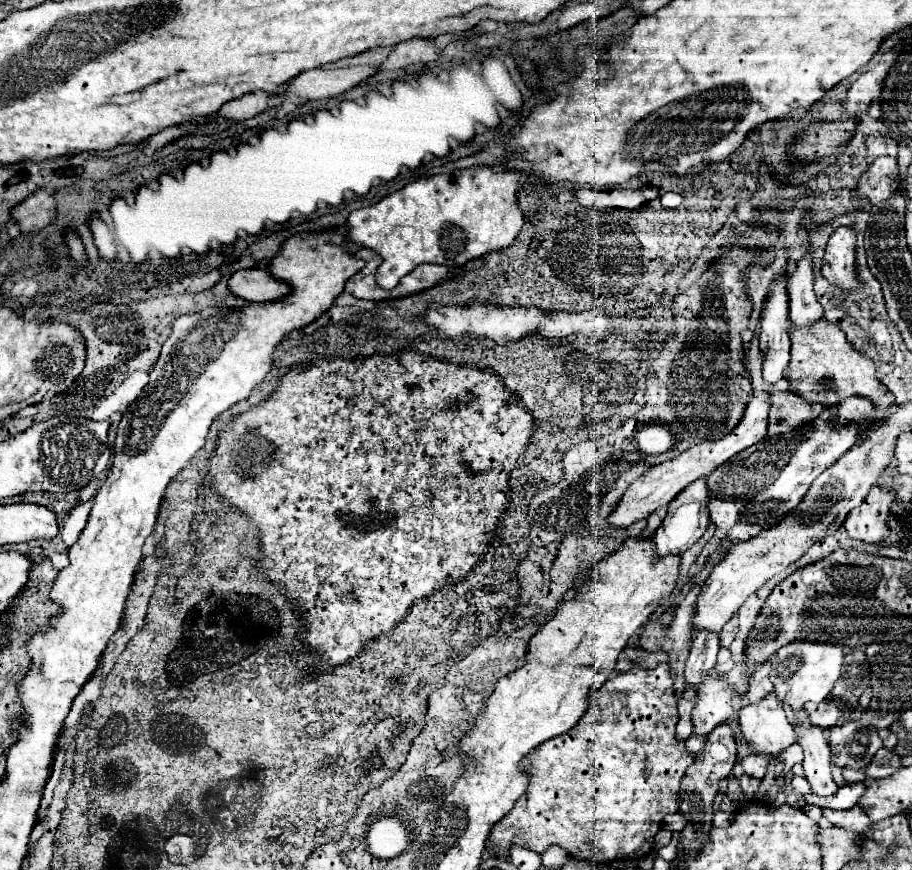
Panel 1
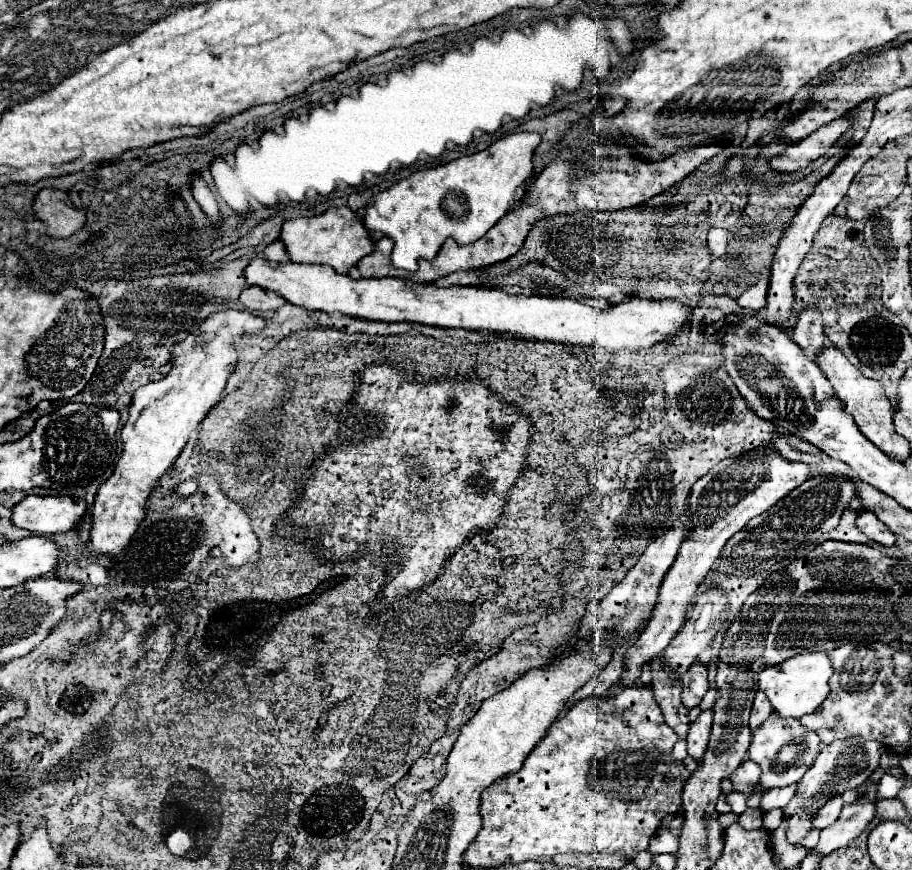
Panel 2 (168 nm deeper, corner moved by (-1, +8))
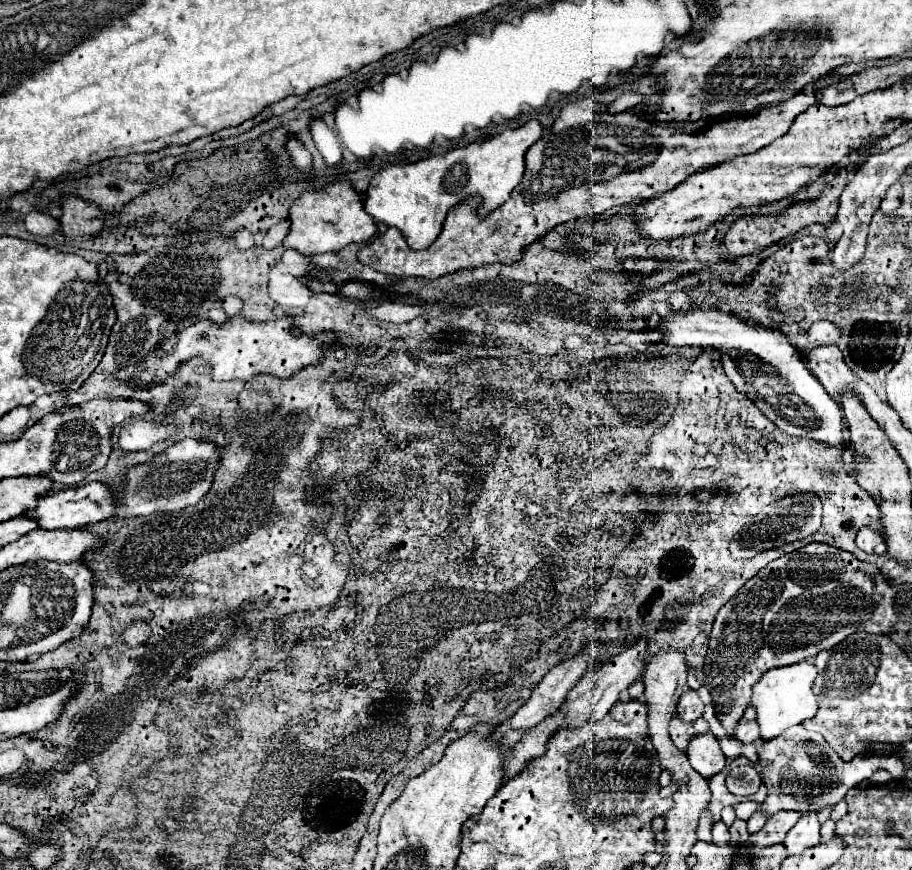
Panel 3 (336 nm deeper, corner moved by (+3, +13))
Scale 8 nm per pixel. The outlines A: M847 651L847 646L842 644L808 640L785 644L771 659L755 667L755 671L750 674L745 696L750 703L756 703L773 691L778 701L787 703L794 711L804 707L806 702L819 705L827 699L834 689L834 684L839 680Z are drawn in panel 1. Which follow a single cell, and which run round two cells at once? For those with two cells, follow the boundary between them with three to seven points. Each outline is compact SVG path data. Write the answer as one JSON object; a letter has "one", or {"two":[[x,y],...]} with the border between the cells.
{"A":{"two":[[771,659],[769,679],[773,690]]}}

